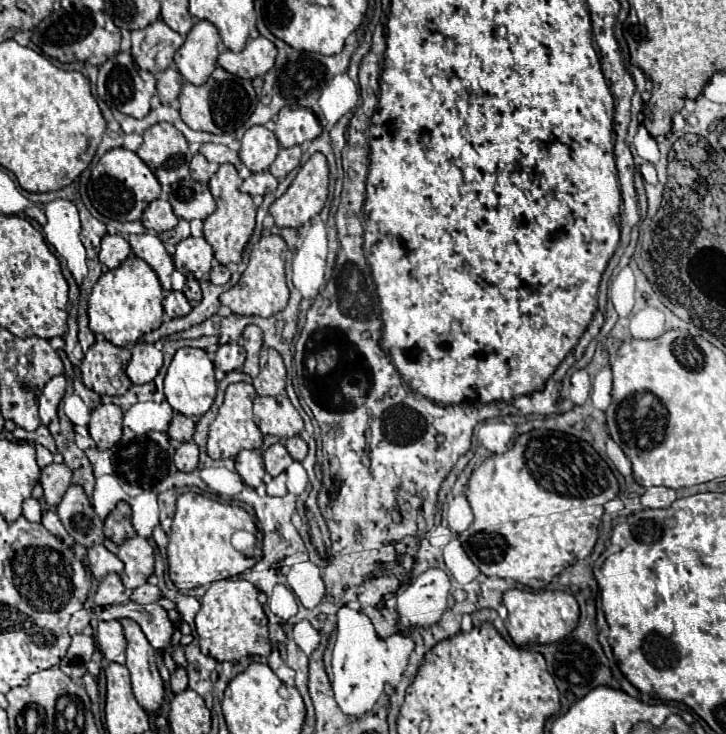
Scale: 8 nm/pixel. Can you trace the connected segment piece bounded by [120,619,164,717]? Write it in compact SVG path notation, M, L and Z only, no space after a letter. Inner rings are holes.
M120 619L126 639L128 639L128 649L126 649L126 667L132 673L132 691L140 707L150 715L158 715L164 699L164 681L160 679L160 673L156 669L154 661L154 647L148 643L144 637L142 629L130 621L130 619Z

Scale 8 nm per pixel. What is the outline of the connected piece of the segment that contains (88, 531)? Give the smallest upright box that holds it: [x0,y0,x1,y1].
[56,485,104,549]

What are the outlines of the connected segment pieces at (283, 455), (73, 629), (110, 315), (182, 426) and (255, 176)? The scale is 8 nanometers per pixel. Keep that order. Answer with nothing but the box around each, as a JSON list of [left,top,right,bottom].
[[262,443,294,477],[68,608,90,636],[88,255,162,347],[168,413,194,443],[240,171,278,195]]

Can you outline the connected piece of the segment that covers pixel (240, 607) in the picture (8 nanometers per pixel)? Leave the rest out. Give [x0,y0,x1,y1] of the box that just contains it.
[196,579,270,661]

